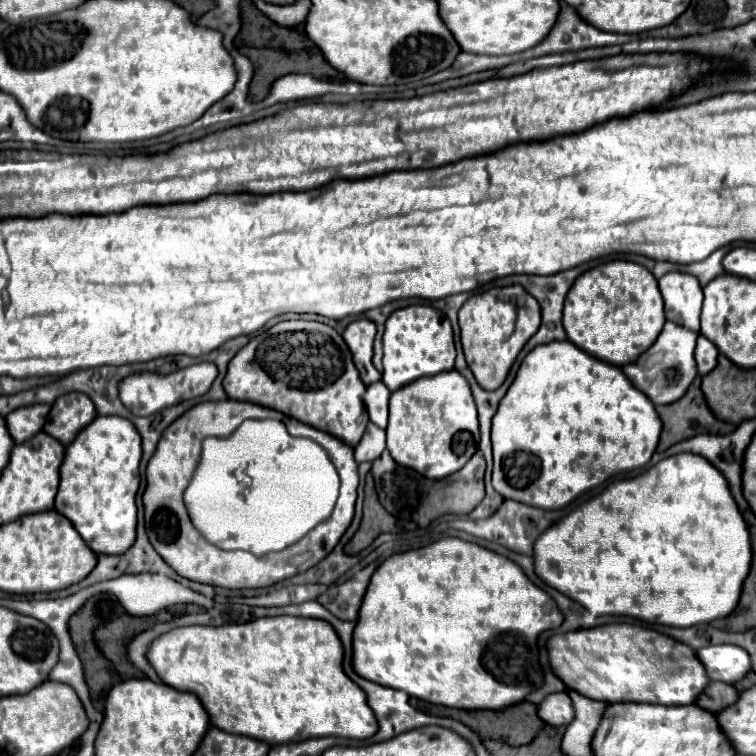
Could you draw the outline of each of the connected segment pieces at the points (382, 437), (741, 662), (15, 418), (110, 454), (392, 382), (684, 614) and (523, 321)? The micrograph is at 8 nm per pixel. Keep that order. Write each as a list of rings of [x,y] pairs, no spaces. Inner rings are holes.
[[[368,423],[362,441],[354,447],[354,457],[358,463],[374,461],[376,457],[380,457],[384,449],[386,449],[386,431],[374,423]]]
[[[708,646],[699,650],[697,655],[712,682],[733,683],[742,678],[751,666],[748,654],[737,646]],[[727,673],[733,680],[727,680]]]
[[[36,403],[30,407],[20,407],[10,415],[6,415],[6,423],[14,441],[24,443],[32,439],[36,433],[40,433],[44,427],[44,421],[48,419],[48,413],[50,413],[50,405]]]
[[[98,415],[66,447],[60,467],[56,509],[72,521],[84,543],[94,553],[120,555],[136,541],[136,493],[140,487],[142,441],[136,427],[116,415]]]
[[[410,305],[394,311],[384,331],[384,371],[382,381],[390,391],[426,375],[436,375],[454,367],[456,349],[450,319],[430,305]]]
[[[692,453],[672,455],[668,459],[662,459],[658,465],[650,467],[646,473],[642,473],[638,477],[610,483],[602,495],[588,500],[584,505],[580,505],[572,511],[570,515],[566,515],[564,519],[560,519],[552,527],[548,527],[540,535],[540,541],[536,541],[536,549],[534,549],[536,575],[546,585],[554,587],[562,595],[566,595],[572,601],[586,607],[592,615],[624,615],[624,617],[634,617],[634,619],[640,619],[646,623],[658,623],[658,625],[668,625],[668,627],[692,627],[692,625],[710,623],[718,617],[730,615],[740,599],[740,589],[750,571],[750,561],[752,561],[750,535],[748,535],[746,523],[738,511],[738,505],[734,503],[734,499],[728,491],[726,479],[708,461],[704,461],[704,457],[692,455]]]
[[[520,285],[492,287],[484,293],[472,295],[460,307],[458,323],[460,323],[462,347],[464,347],[464,355],[470,371],[474,373],[482,389],[494,391],[504,383],[512,363],[516,361],[526,341],[538,331],[540,305]]]

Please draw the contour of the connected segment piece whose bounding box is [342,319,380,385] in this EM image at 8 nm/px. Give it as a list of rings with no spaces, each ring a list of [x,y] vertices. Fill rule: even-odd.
[[[370,319],[352,321],[342,333],[346,345],[350,347],[350,351],[354,355],[354,363],[356,363],[356,369],[360,371],[364,385],[380,381],[380,373],[372,365],[374,335],[376,335],[376,325]]]

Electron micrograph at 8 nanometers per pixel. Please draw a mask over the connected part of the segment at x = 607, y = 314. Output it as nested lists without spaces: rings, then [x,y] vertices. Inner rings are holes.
[[[608,261],[580,275],[564,301],[562,317],[568,341],[612,365],[636,361],[664,327],[664,303],[656,277],[632,261]]]

